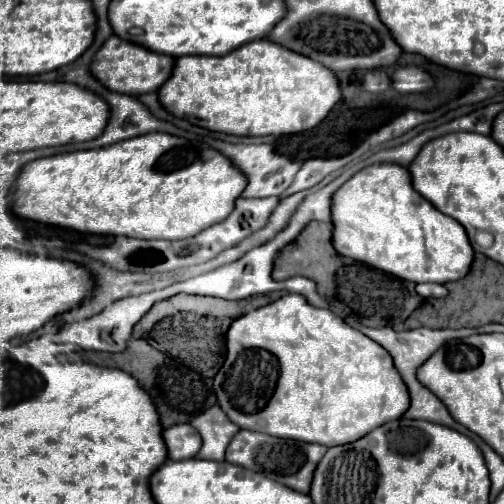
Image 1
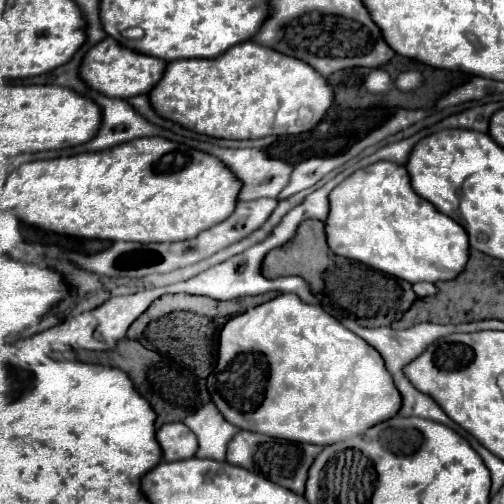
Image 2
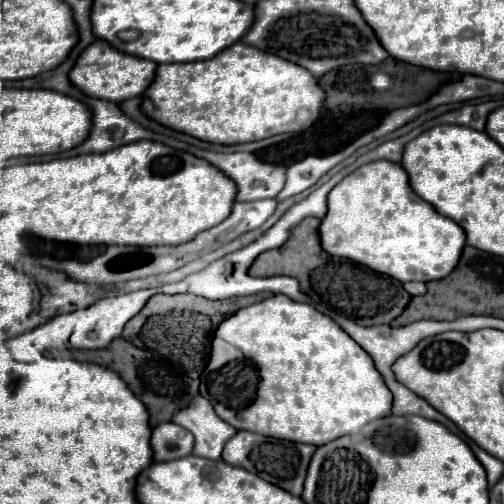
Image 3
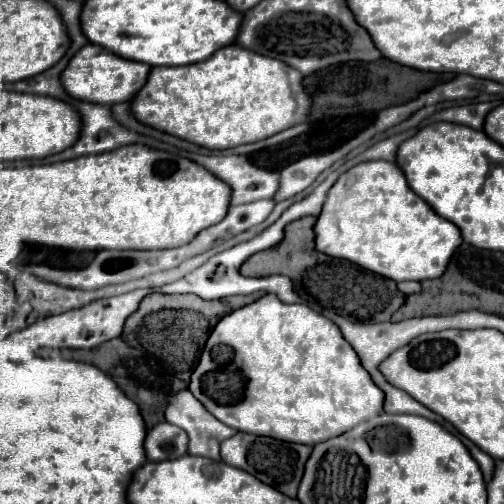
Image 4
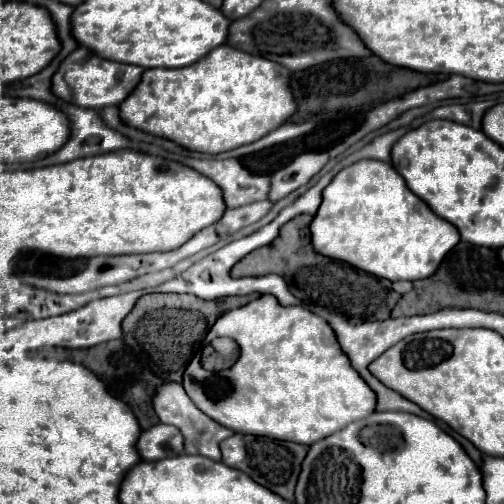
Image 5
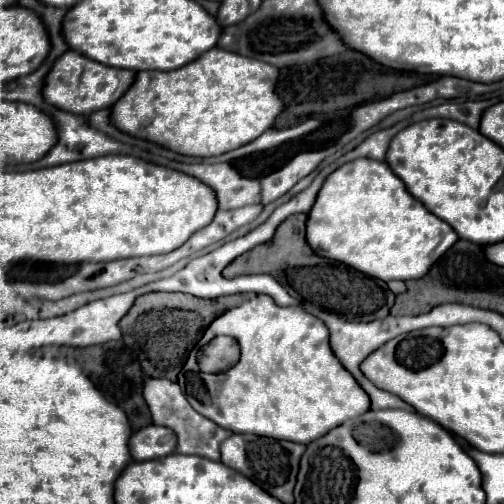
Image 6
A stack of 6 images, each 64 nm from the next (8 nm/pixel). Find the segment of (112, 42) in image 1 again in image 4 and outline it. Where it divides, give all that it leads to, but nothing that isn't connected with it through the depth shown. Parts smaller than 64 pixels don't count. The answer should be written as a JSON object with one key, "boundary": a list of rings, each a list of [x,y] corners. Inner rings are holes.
{"boundary":[[[86,44],[80,52],[76,52],[68,68],[62,72],[62,84],[72,98],[112,106],[118,102],[130,102],[136,96],[136,92],[140,92],[140,88],[146,84],[150,70],[150,64],[124,60],[98,44]]]}

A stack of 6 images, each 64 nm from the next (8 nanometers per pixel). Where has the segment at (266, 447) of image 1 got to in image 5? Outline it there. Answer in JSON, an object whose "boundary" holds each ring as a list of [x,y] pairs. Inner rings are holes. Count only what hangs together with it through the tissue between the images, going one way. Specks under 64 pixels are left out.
{"boundary":[[[234,434],[220,444],[220,450],[222,450],[224,464],[246,472],[258,484],[276,492],[284,500],[294,502],[294,488],[296,488],[296,480],[298,480],[304,456],[308,454],[308,446],[296,444],[296,442],[280,442],[272,438],[258,438],[258,436],[248,436],[248,434]]]}

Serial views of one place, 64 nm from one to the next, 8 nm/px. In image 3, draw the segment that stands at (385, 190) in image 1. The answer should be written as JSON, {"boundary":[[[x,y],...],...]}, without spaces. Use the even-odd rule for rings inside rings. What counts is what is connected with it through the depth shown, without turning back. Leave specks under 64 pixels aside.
{"boundary":[[[392,162],[364,164],[332,188],[320,236],[328,254],[354,260],[400,282],[446,278],[458,266],[466,244],[464,230],[416,196],[406,170]]]}

